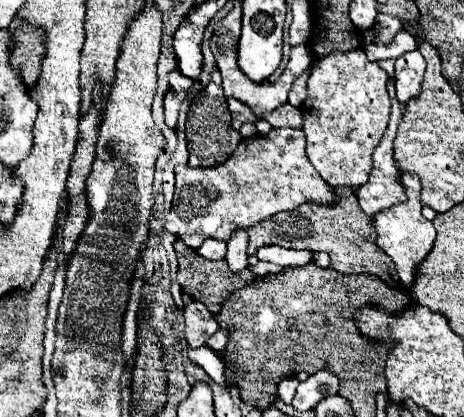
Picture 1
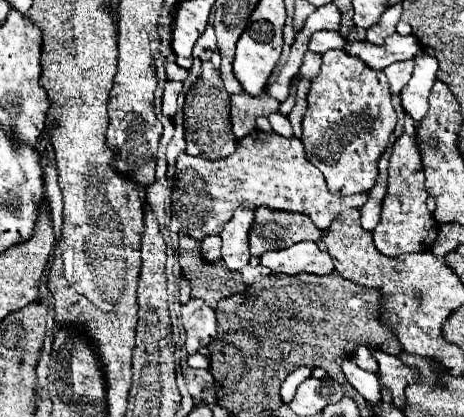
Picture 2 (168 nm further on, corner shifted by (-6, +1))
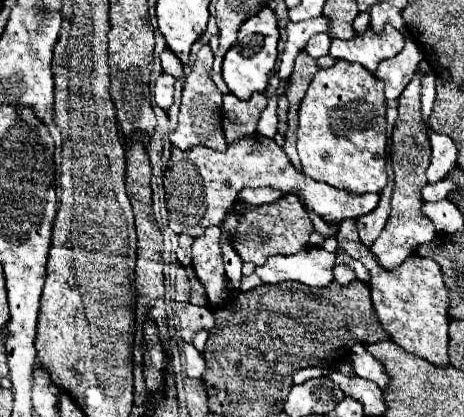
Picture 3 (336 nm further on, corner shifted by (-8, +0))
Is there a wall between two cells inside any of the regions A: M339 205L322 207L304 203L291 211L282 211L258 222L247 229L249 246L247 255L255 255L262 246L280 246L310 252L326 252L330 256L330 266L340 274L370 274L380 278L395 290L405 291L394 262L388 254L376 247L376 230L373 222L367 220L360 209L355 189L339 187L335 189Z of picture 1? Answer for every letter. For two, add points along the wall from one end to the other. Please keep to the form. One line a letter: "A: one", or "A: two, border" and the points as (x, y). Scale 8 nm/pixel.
A: one

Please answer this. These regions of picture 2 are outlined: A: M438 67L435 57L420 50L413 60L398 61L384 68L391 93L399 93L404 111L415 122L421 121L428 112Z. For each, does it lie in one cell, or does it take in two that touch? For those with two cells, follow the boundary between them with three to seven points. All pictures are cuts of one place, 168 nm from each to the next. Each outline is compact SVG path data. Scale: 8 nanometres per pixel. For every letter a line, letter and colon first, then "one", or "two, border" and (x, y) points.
A: two, border (413, 60), (411, 75), (399, 91), (399, 94)

